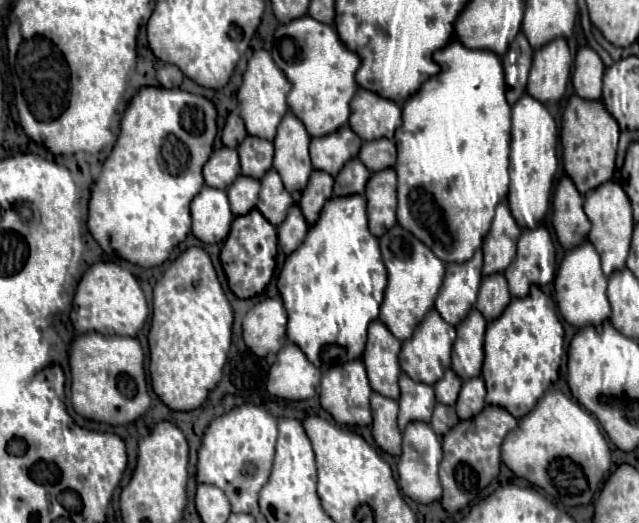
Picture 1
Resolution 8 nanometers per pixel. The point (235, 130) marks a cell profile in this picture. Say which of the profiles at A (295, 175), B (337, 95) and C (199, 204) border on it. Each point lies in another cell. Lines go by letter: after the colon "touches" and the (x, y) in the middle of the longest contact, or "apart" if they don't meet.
A: apart
B: apart
C: apart

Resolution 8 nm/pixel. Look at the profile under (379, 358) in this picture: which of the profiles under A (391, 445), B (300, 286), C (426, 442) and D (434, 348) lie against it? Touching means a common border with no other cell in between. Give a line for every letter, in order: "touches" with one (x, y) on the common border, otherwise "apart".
A: touches (384, 395)
B: touches (367, 337)
C: apart
D: touches (398, 357)

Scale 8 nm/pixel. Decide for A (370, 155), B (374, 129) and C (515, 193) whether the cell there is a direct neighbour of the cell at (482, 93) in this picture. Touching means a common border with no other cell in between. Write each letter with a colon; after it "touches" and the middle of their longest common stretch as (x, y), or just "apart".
A: touches (396, 153)
B: touches (400, 123)
C: touches (509, 153)

